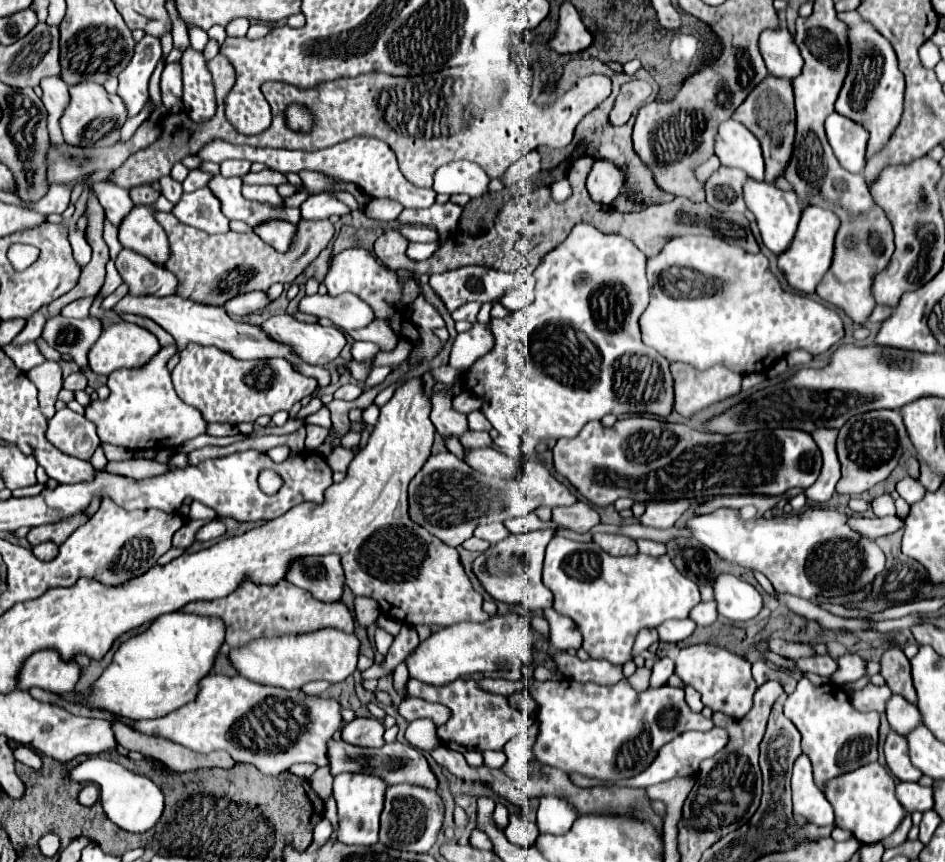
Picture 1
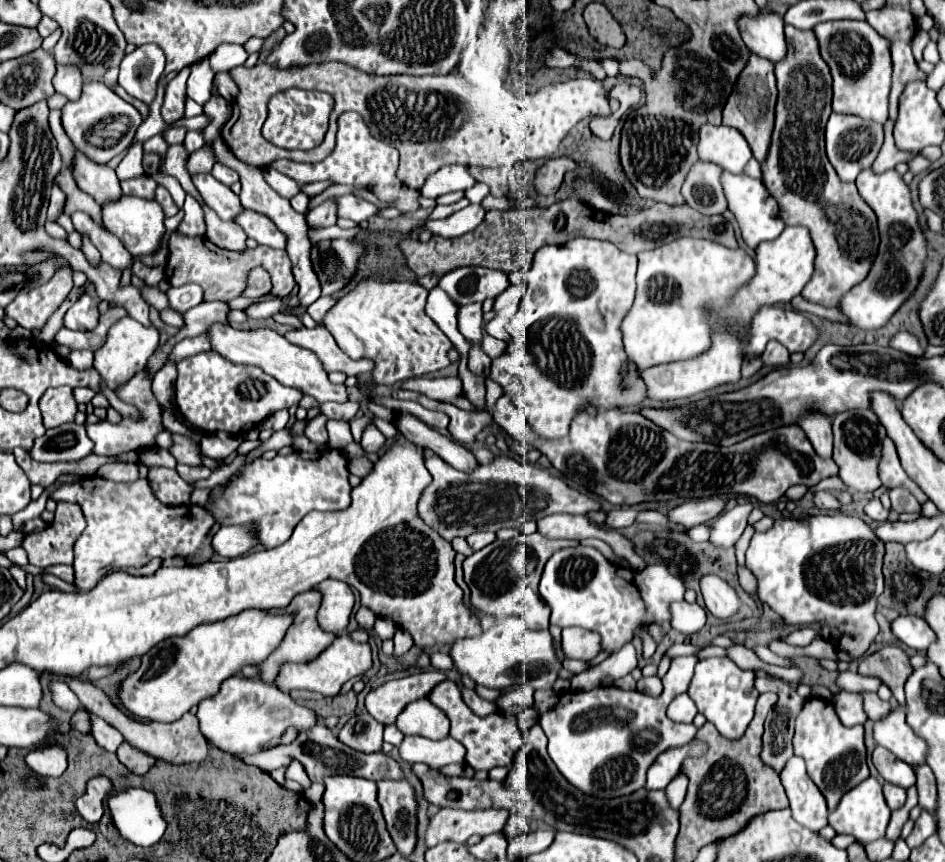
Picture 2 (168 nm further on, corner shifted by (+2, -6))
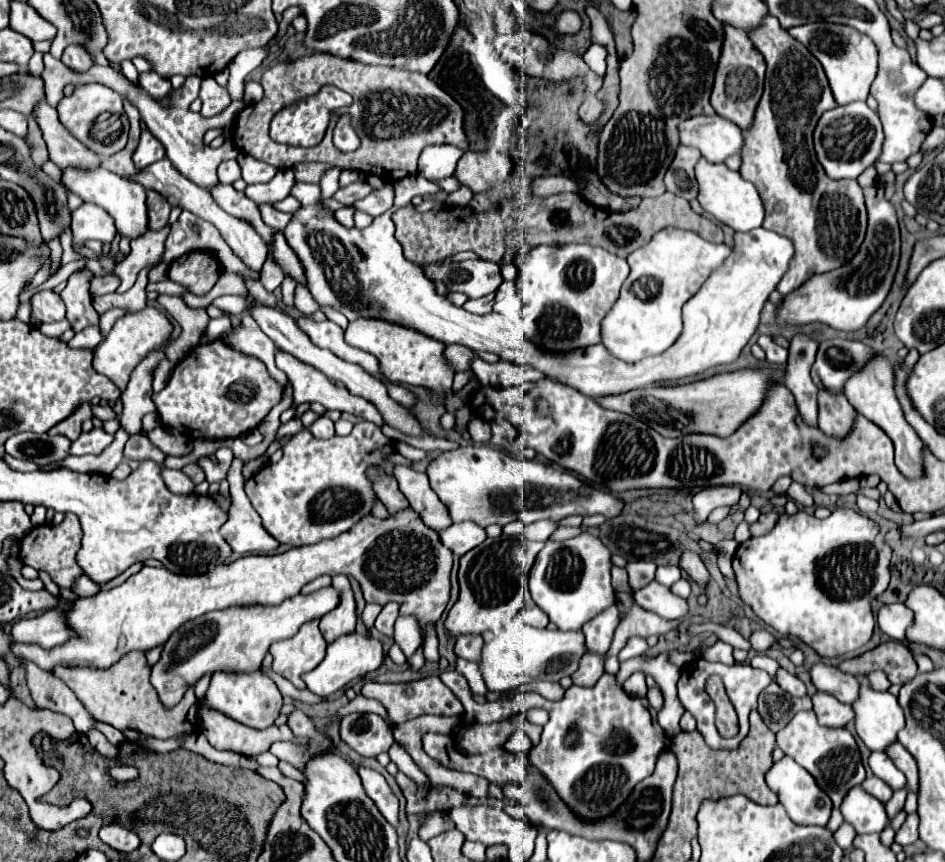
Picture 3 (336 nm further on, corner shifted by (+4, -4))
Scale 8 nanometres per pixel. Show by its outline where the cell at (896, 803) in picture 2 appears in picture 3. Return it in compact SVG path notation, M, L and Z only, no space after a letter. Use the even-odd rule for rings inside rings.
M866 777L864 783L862 783L862 789L882 803L886 803L892 797L892 789L878 777Z

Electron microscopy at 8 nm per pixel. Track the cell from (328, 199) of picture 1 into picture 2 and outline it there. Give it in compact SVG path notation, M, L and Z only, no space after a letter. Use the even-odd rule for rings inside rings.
M342 195L342 197L336 197L336 209L338 209L338 217L344 217L344 219L352 219L356 223L362 223L370 217L376 215L378 207L364 201L364 199L358 199L354 195Z

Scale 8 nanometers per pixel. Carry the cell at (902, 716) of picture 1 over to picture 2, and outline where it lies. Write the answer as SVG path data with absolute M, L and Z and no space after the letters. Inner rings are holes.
M862 693L862 695L864 695L864 711L872 721L880 721L880 717L886 717L886 713L894 709L892 701L882 701L876 693Z

